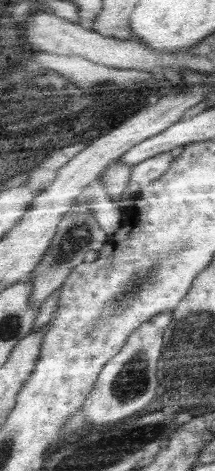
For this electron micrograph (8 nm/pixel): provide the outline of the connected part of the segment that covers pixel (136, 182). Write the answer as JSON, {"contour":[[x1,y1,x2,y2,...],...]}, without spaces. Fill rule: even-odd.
{"contour":[[163,153,145,159,145,161,133,166,130,181,126,186,129,189,129,193,136,197,141,189,148,187,169,170,172,160,170,153]]}

